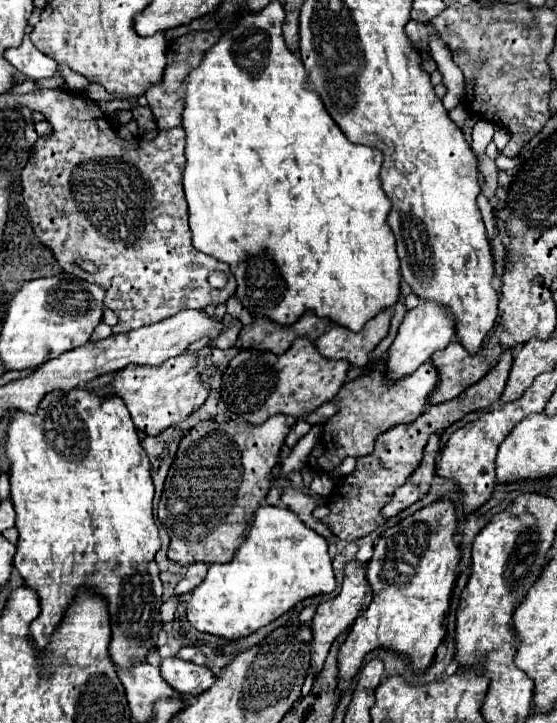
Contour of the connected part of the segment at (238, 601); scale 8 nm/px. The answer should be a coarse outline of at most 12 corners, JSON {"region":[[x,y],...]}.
{"region":[[260,506],[188,596],[198,632],[238,640],[336,588],[326,538]]}

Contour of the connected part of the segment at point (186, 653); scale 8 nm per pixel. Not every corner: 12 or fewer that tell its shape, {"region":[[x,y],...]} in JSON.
{"region":[[194,646],[178,652],[182,660],[204,666],[204,654]]}

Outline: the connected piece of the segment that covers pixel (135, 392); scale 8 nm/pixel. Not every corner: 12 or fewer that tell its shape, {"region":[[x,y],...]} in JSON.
{"region":[[184,352],[110,384],[138,432],[158,436],[208,398]]}

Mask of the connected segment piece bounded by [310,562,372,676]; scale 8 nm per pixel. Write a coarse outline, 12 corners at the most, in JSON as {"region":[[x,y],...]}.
{"region":[[358,562],[346,564],[342,590],[312,620],[310,670],[372,600]]}

